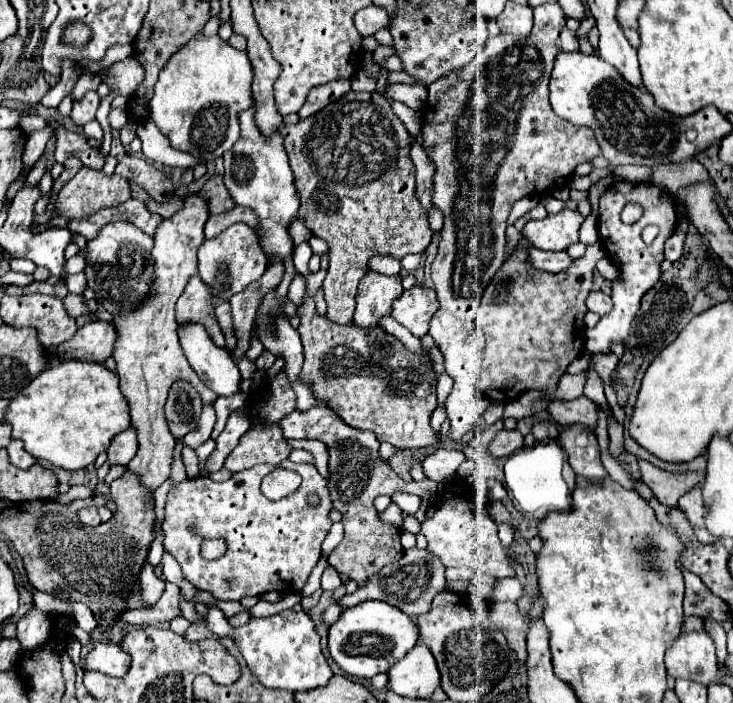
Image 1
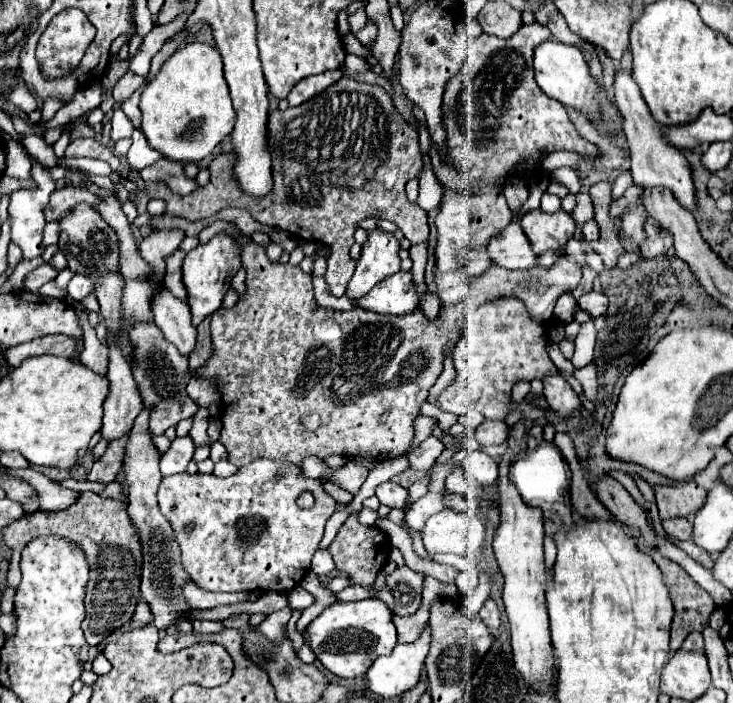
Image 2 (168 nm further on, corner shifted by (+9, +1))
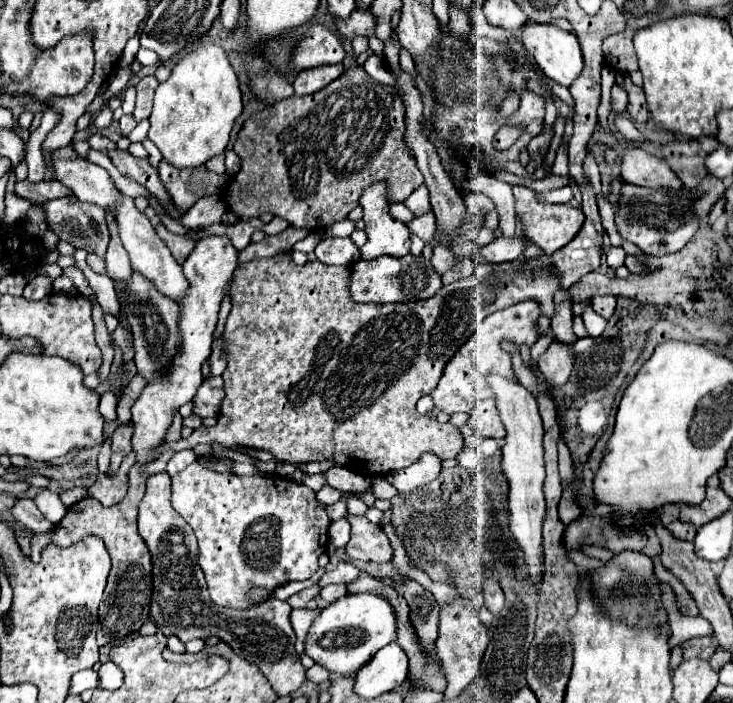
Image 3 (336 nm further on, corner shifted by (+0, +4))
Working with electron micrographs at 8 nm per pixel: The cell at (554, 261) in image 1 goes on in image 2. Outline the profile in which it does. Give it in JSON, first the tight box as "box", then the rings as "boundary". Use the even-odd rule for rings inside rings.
{"box":[488,220,538,270],"boundary":[[[512,220],[504,232],[488,242],[488,256],[494,264],[508,270],[530,270],[538,266],[538,256],[532,252],[518,220]]]}

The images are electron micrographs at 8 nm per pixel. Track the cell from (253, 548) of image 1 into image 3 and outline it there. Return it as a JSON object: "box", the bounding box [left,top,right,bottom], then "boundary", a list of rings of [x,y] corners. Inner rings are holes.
{"box":[173,461,329,609],"boundary":[[[197,461],[185,471],[173,477],[173,509],[191,525],[199,539],[199,565],[205,573],[207,587],[213,603],[231,609],[251,607],[249,591],[255,587],[267,589],[273,593],[277,587],[289,581],[305,581],[317,571],[317,557],[327,547],[327,529],[329,517],[325,505],[315,499],[315,493],[291,479],[273,479],[273,475],[263,477],[239,477],[239,475],[221,475],[211,471]]]}

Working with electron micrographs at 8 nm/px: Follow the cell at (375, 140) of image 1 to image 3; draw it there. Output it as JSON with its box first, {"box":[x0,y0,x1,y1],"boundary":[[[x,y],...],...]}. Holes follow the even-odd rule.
{"box":[223,67,423,229],"boundary":[[[363,67],[347,69],[321,91],[305,97],[293,95],[245,121],[233,143],[235,153],[241,157],[241,171],[225,189],[223,199],[229,211],[243,221],[259,217],[261,213],[273,213],[275,217],[289,221],[293,227],[307,229],[325,229],[343,221],[347,213],[359,205],[363,189],[375,181],[385,181],[389,185],[391,201],[401,203],[423,185],[423,175],[417,169],[415,159],[407,153],[403,133],[405,105],[395,87],[375,81]]]}

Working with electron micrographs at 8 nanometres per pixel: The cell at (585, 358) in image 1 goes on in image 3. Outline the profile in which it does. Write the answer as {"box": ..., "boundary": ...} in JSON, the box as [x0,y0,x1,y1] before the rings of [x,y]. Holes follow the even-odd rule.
{"box":[537,339,593,387],"boundary":[[[577,339],[575,343],[567,345],[561,341],[553,341],[547,351],[543,355],[539,355],[537,365],[539,371],[543,373],[543,377],[547,379],[547,383],[551,387],[561,387],[563,383],[567,383],[571,369],[573,369],[573,359],[577,355],[577,351],[585,351],[593,345],[593,339]]]}

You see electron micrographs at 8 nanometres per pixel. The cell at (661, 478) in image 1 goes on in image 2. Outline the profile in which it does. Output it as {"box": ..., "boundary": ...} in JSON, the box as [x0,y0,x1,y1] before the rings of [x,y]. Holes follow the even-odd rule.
{"box":[652,480,706,518],"boundary":[[[694,480],[680,482],[676,486],[652,486],[656,494],[656,504],[660,518],[674,518],[674,516],[690,516],[694,514],[706,498],[706,490],[698,486]]]}

